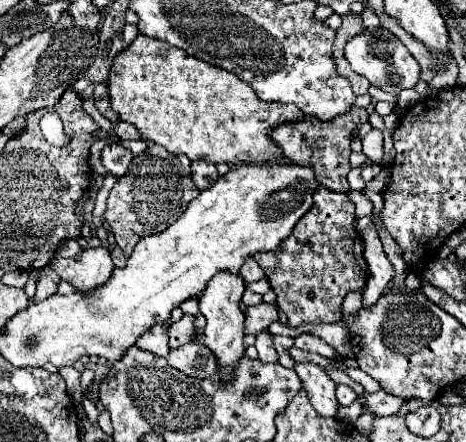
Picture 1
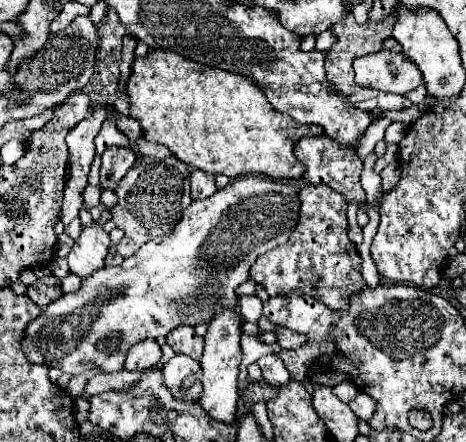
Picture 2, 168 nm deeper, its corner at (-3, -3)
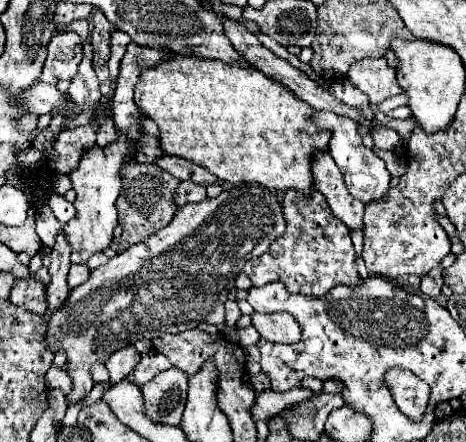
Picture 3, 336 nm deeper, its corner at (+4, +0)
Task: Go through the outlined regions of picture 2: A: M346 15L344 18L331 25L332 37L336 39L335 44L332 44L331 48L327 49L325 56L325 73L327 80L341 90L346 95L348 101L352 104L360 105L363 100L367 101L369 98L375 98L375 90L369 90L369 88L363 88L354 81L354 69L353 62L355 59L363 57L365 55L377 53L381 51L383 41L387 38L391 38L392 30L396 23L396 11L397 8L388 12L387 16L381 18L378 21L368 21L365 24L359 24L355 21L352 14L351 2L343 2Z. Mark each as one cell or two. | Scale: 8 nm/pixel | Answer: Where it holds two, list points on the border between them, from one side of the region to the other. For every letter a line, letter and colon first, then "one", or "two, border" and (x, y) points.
A: one

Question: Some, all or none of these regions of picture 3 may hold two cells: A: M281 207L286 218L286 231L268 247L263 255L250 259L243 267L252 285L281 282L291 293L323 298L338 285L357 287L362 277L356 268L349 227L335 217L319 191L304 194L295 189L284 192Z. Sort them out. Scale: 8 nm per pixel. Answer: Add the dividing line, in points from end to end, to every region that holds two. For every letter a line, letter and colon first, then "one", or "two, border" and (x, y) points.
A: one

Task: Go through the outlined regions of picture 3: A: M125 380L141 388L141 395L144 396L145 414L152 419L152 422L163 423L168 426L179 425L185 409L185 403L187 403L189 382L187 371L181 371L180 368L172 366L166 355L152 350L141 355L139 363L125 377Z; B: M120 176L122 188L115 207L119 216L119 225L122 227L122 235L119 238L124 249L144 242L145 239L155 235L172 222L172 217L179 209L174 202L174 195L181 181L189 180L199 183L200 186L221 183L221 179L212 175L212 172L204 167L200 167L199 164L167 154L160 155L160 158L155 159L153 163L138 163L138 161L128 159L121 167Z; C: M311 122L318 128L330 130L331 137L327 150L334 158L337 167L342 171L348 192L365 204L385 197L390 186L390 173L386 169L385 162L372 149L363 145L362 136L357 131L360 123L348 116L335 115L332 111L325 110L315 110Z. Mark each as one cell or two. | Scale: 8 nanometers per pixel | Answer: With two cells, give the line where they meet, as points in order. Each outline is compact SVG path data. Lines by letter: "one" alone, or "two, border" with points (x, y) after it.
A: two, border (172, 366), (154, 375), (141, 388)
B: two, border (155, 161), (167, 170), (180, 182)
C: one

